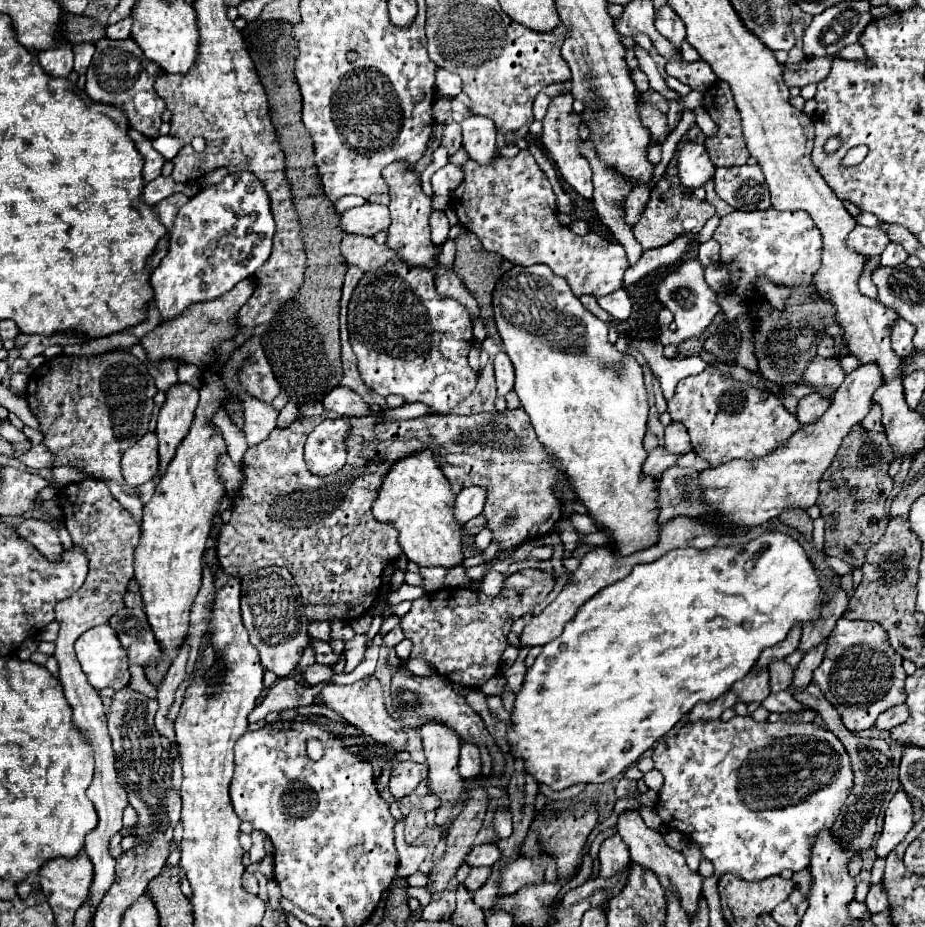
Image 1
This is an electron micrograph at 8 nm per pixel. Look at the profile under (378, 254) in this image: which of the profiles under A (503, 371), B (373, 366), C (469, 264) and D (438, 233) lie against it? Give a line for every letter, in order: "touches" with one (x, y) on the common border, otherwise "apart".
A: apart
B: touches (381, 267)
C: apart
D: apart

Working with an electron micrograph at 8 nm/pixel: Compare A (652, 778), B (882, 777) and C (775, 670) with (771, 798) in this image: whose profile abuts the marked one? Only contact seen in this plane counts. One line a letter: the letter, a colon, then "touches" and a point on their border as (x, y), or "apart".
A: touches (663, 779)
B: touches (850, 767)
C: apart

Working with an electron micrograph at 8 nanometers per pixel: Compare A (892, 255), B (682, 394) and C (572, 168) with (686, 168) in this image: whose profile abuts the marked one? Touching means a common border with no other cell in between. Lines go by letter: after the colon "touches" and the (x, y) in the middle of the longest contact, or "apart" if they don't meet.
A: apart
B: apart
C: apart

